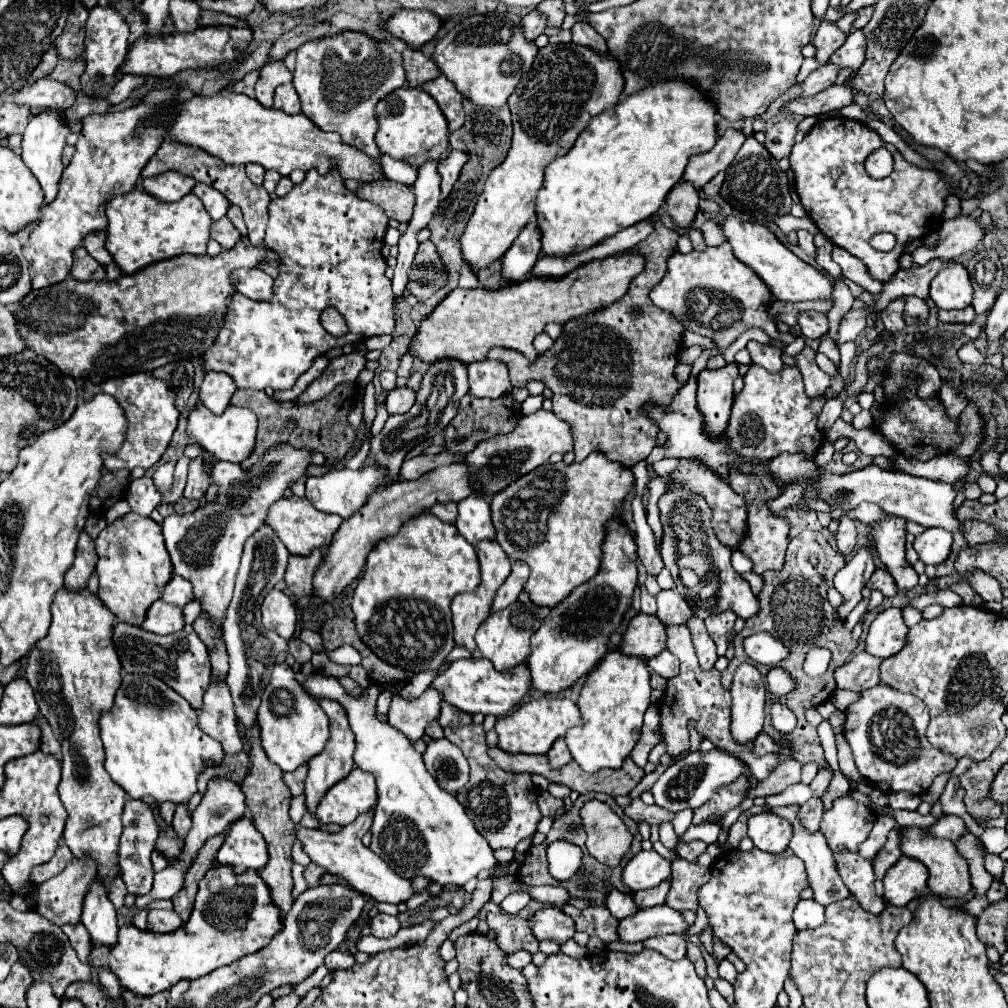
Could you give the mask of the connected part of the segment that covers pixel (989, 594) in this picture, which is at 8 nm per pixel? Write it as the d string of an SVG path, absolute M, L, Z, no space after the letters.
M978 573L976 575L976 581L972 583L972 589L984 599L984 601L1002 601L1002 589L1000 589L1000 583L990 577L988 573Z

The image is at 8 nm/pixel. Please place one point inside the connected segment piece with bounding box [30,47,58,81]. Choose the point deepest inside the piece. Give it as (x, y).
(49, 60)

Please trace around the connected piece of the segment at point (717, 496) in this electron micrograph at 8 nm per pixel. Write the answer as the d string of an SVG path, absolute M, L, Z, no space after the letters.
M680 459L680 465L668 475L668 489L676 489L682 487L686 491L692 491L696 495L700 495L712 509L712 529L718 537L718 541L722 545L728 545L728 549L736 551L740 547L740 541L746 533L746 525L748 525L748 505L744 501L744 497L740 497L738 493L732 491L732 487L720 477L716 475L712 469L704 467L702 461L692 461L692 459Z

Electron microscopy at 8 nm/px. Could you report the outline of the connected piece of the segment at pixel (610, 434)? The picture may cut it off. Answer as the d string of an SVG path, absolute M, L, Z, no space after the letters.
M656 217L652 221L656 221L656 229L634 247L636 253L644 253L646 257L644 273L632 279L628 293L620 301L568 321L562 327L562 335L536 361L528 361L522 353L502 347L490 349L486 357L500 359L508 365L514 387L536 379L552 389L554 415L572 425L576 463L584 461L592 451L604 453L624 467L634 467L646 459L656 445L658 429L644 417L644 405L652 401L660 409L666 409L682 385L674 377L674 367L678 363L684 325L672 313L658 309L648 297L650 289L664 277L666 261L680 235Z

